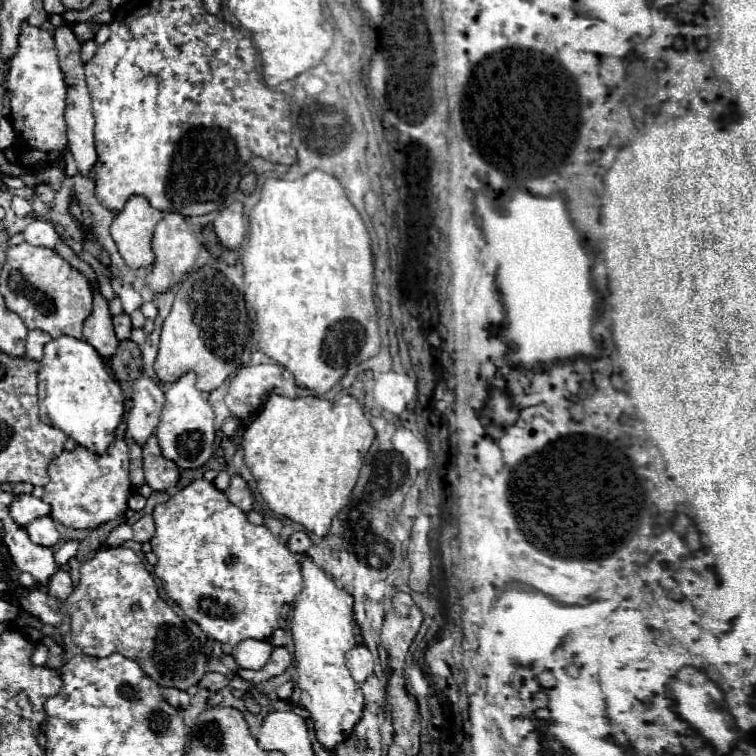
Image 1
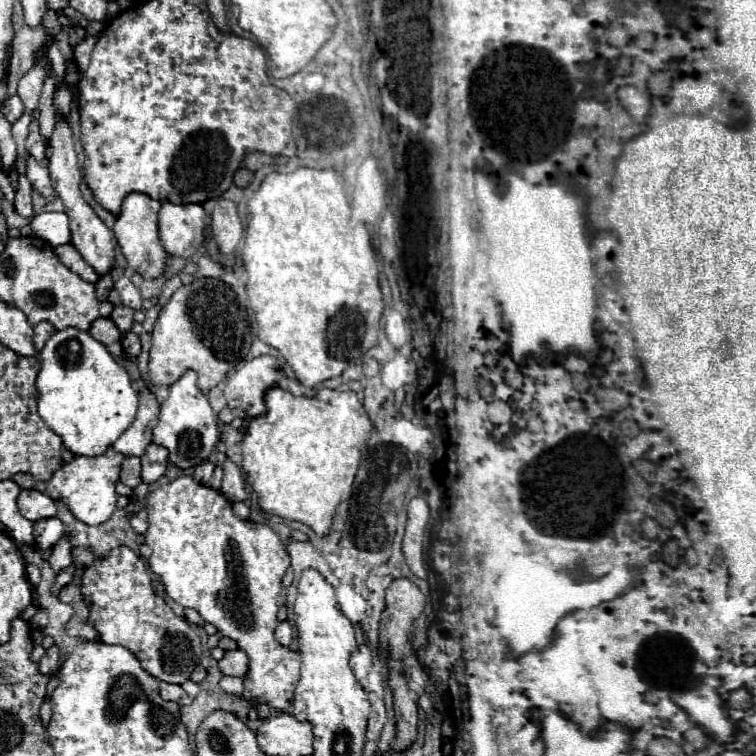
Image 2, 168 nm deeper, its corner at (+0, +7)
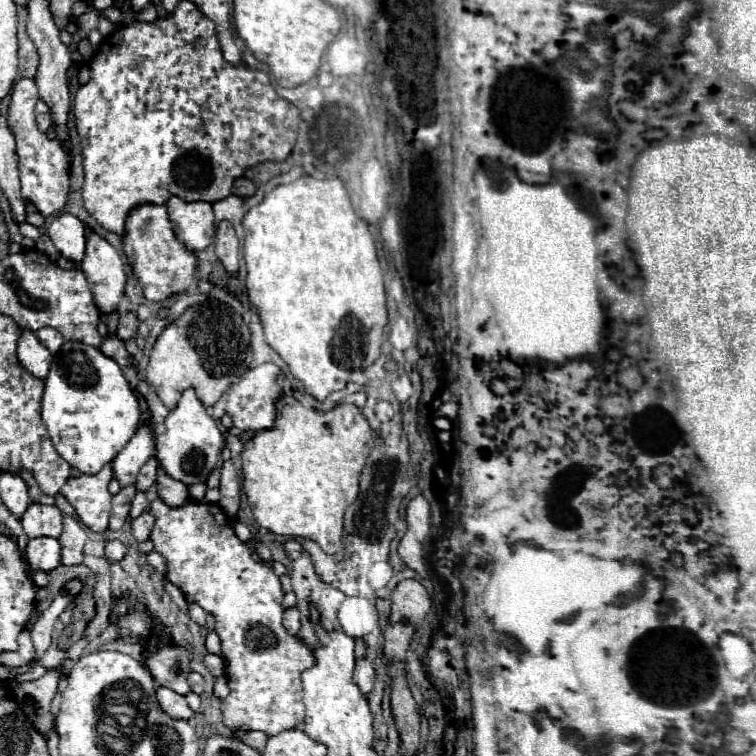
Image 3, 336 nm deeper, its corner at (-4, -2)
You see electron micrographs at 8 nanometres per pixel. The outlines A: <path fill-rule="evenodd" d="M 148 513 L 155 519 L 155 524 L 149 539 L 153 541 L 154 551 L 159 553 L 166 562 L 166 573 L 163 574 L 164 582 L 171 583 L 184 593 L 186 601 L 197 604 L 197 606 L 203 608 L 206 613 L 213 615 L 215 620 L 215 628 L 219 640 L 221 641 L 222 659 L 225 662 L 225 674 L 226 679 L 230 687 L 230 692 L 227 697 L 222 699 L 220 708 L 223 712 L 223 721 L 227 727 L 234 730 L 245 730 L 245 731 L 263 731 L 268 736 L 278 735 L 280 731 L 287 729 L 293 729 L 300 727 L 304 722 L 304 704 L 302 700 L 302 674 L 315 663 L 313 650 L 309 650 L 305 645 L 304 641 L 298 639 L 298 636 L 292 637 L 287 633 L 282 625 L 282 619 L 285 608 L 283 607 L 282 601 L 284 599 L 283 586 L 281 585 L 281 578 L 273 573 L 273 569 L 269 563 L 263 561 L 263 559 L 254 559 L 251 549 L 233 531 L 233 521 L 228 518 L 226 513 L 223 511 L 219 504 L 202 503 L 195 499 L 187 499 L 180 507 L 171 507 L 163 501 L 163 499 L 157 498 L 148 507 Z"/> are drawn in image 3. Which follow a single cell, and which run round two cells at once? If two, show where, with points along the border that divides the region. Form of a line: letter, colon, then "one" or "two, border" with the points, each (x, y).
A: one

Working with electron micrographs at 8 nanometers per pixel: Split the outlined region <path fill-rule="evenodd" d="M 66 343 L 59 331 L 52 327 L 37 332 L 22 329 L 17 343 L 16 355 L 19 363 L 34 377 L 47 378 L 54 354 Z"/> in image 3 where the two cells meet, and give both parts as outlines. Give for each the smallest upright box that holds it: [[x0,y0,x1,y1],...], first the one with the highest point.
[[35,327,66,354],[16,329,54,378]]

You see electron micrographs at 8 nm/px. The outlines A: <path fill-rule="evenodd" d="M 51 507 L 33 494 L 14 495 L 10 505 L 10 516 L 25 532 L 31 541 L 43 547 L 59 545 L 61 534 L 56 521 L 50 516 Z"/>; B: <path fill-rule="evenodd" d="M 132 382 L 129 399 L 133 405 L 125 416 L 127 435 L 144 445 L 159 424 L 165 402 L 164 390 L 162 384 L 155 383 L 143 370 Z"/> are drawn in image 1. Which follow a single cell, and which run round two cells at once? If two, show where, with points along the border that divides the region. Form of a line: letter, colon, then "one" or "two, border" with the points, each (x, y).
A: two, border (49, 516), (38, 516), (24, 528)
B: one

